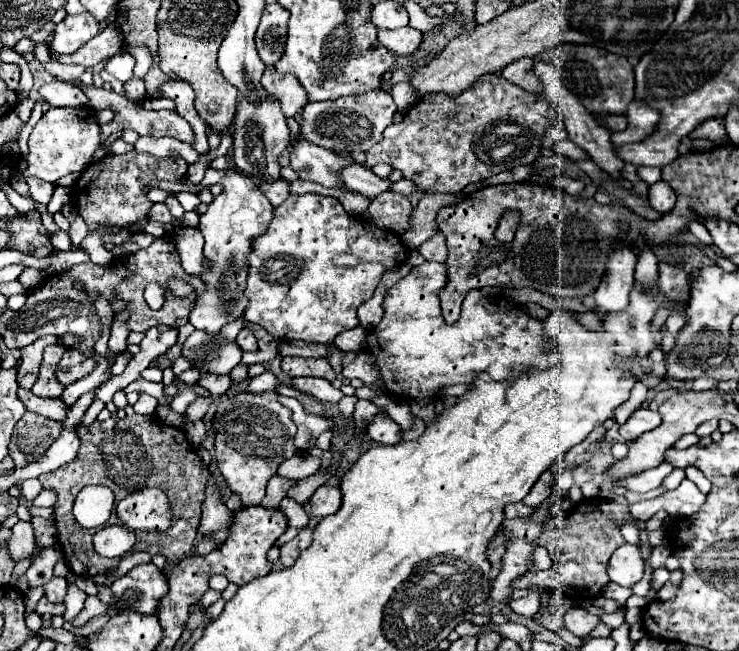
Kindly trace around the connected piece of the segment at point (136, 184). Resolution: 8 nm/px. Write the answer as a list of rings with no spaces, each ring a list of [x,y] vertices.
[[[135,150],[123,156],[107,154],[103,160],[97,160],[83,170],[73,190],[73,204],[87,222],[89,230],[95,230],[95,226],[101,222],[113,226],[125,226],[145,218],[149,208],[153,206],[147,200],[147,190],[151,182],[183,180],[185,174],[187,174],[185,160],[161,160],[151,154],[139,154]]]

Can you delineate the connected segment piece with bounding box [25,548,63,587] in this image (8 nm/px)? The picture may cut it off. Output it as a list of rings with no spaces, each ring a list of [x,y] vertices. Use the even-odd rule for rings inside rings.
[[[47,548],[43,552],[43,556],[35,564],[31,564],[25,573],[29,587],[38,587],[46,584],[53,577],[55,564],[62,558],[59,550]]]

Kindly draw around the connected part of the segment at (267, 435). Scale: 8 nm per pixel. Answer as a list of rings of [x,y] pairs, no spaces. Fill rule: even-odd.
[[[277,392],[261,394],[225,394],[213,416],[215,430],[215,460],[233,492],[241,496],[243,506],[259,506],[265,496],[265,486],[275,476],[279,464],[297,454],[293,438],[297,432],[291,420],[291,410],[277,400]]]

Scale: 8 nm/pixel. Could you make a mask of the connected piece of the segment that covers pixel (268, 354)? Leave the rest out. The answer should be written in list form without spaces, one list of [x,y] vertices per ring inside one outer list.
[[[247,322],[247,328],[255,334],[255,338],[257,338],[257,342],[259,342],[259,352],[245,354],[243,360],[241,360],[241,364],[257,364],[257,362],[263,364],[263,362],[273,360],[273,358],[277,356],[277,346],[279,346],[279,342],[277,342],[273,336],[269,336],[269,334],[265,332],[265,328],[259,326],[259,324]]]

